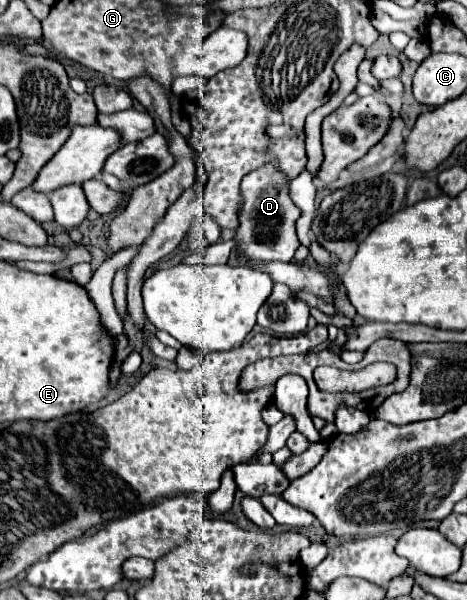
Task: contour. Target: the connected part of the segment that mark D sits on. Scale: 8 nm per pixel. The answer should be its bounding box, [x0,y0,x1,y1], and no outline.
[234,165,302,261]

